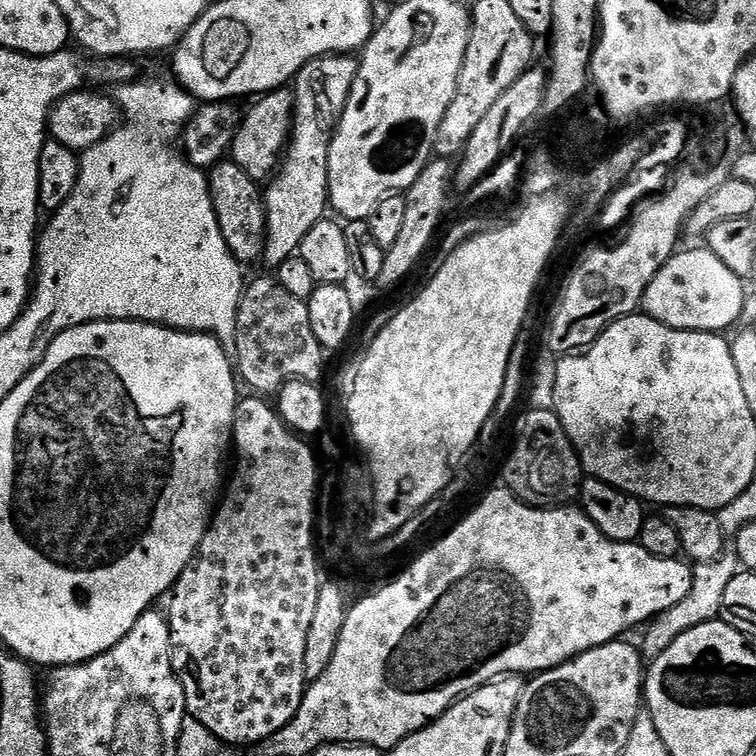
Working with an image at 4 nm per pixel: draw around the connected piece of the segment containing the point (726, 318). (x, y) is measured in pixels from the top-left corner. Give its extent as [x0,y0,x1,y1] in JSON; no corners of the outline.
[642,246,744,334]

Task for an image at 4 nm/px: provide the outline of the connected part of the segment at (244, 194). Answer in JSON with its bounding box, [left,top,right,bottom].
[208,158,268,266]

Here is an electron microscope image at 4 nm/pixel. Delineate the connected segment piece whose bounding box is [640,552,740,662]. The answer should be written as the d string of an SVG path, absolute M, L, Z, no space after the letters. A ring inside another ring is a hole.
M726 552L714 562L696 564L693 567L690 592L686 598L682 598L676 606L664 611L647 625L645 629L647 632L642 642L640 641L641 655L645 661L651 662L660 657L686 630L717 619L721 610L722 597L730 584L730 579L736 576L739 568L739 560L732 552Z

